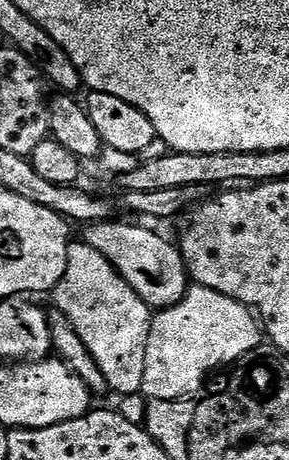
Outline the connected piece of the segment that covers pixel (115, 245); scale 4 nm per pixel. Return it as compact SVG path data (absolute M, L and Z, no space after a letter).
M116 220L97 221L94 225L83 226L82 239L90 247L94 247L94 251L106 255L118 275L122 275L122 279L126 279L126 283L130 283L130 287L138 291L149 309L159 311L174 307L190 288L188 268L184 265L184 256L179 248L152 229Z

